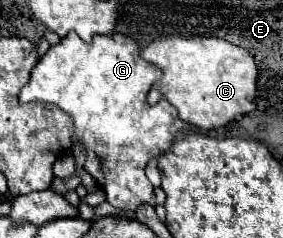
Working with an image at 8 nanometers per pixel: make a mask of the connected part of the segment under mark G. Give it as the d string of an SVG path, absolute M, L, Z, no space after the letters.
M71 31L67 37L61 39L59 45L49 47L49 51L33 67L29 83L19 93L19 101L51 103L57 105L61 111L65 111L75 125L73 143L79 143L87 155L85 171L97 181L99 189L107 197L107 203L111 203L115 209L135 211L139 203L155 205L153 185L145 177L145 167L153 157L169 150L169 145L173 143L173 127L177 121L173 117L171 103L159 101L157 105L147 105L145 101L151 85L159 77L161 71L139 57L139 47L133 39L115 33L115 35L95 35L91 43L85 43L83 39L79 39L77 33Z

